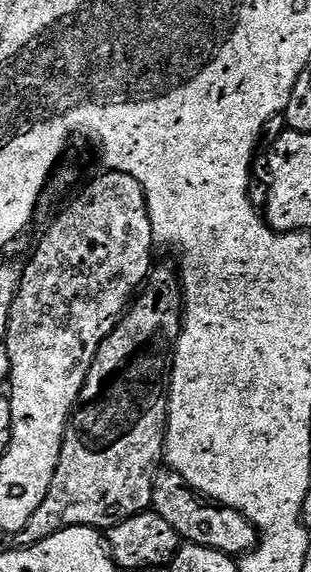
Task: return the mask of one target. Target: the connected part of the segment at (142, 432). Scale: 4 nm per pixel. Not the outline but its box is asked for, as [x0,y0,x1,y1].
[16,266,185,548]

